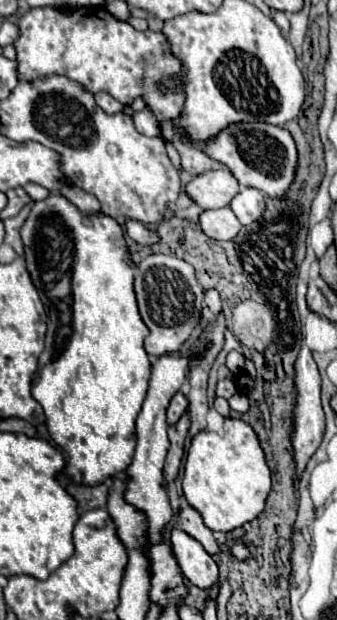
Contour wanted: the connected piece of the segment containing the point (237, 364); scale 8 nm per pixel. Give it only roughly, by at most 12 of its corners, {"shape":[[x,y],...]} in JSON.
{"shape":[[238,351],[227,356],[226,366],[234,375],[245,372],[245,356]]}

